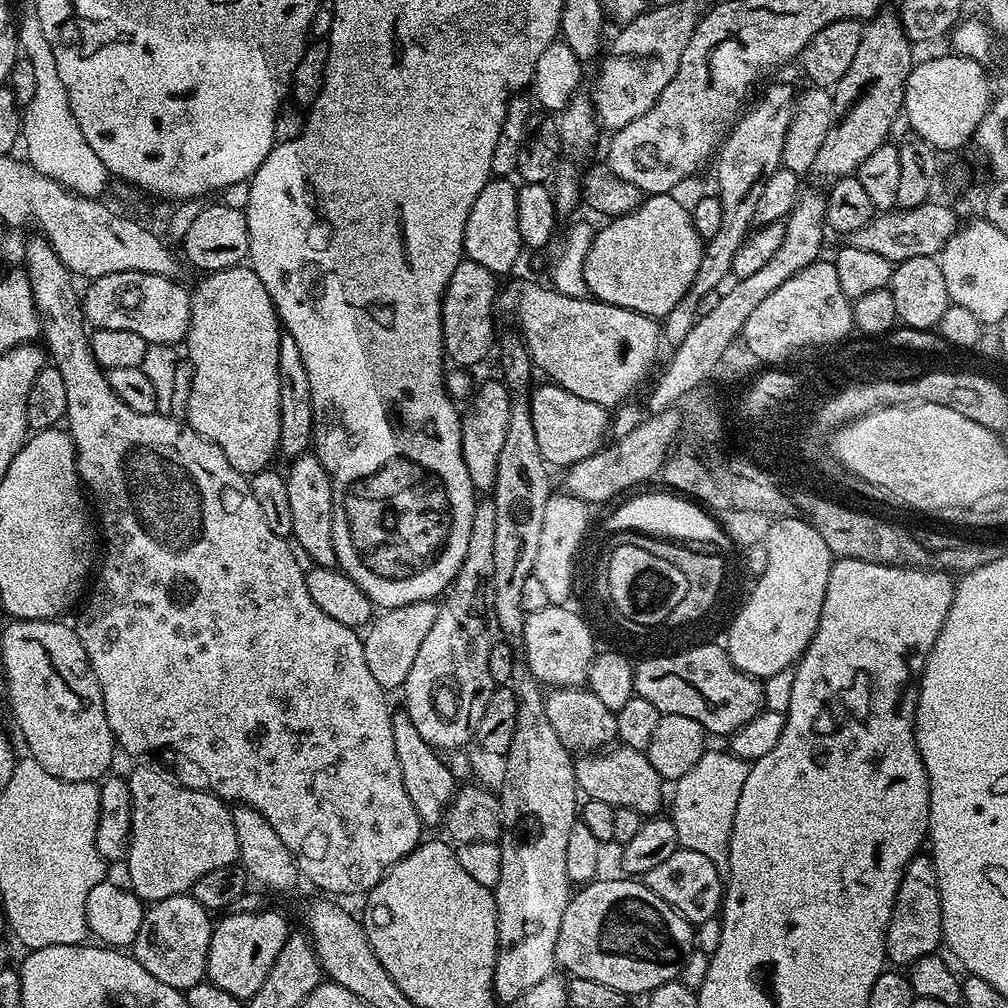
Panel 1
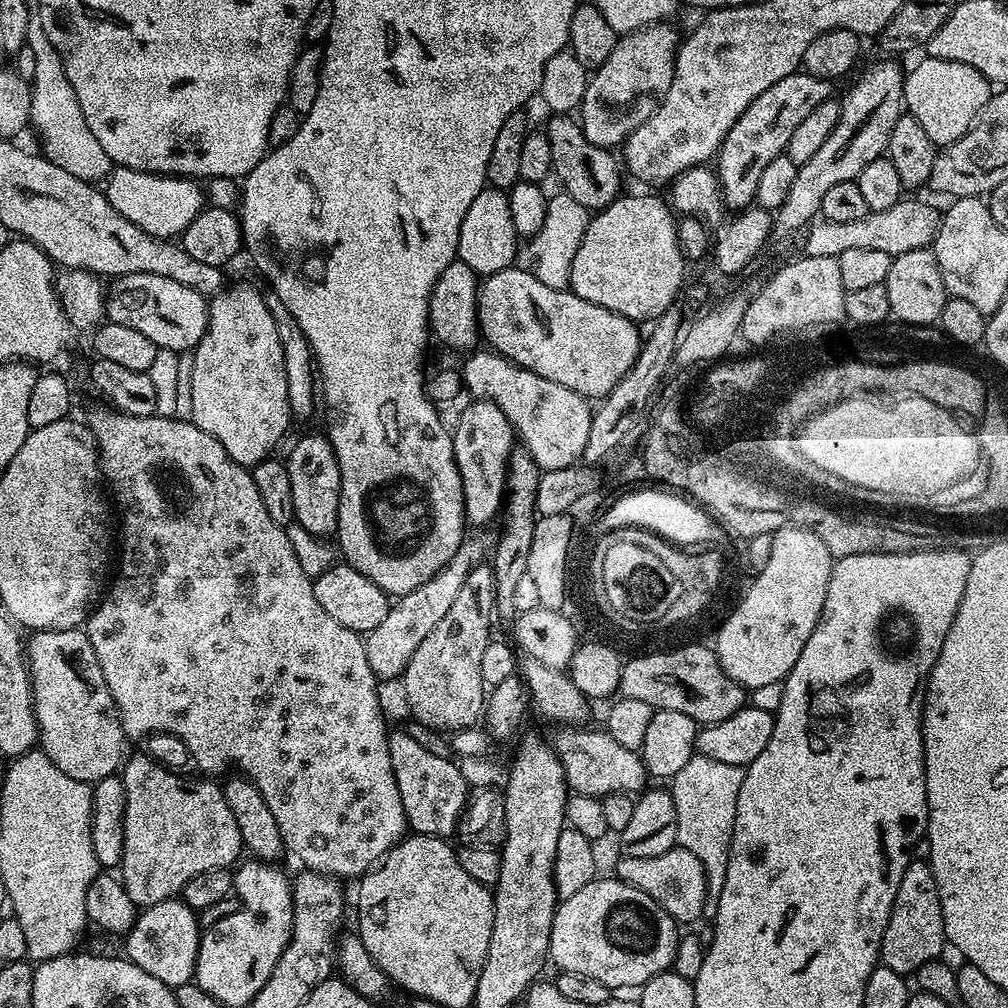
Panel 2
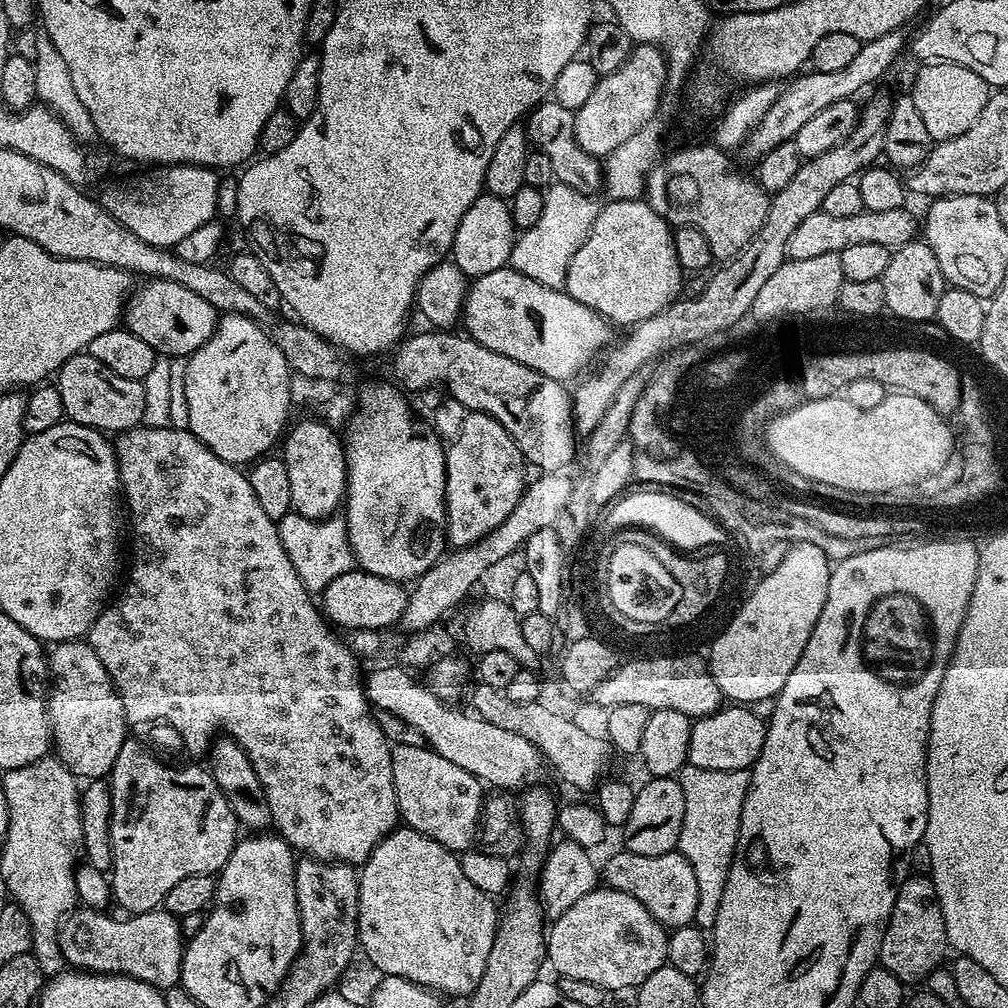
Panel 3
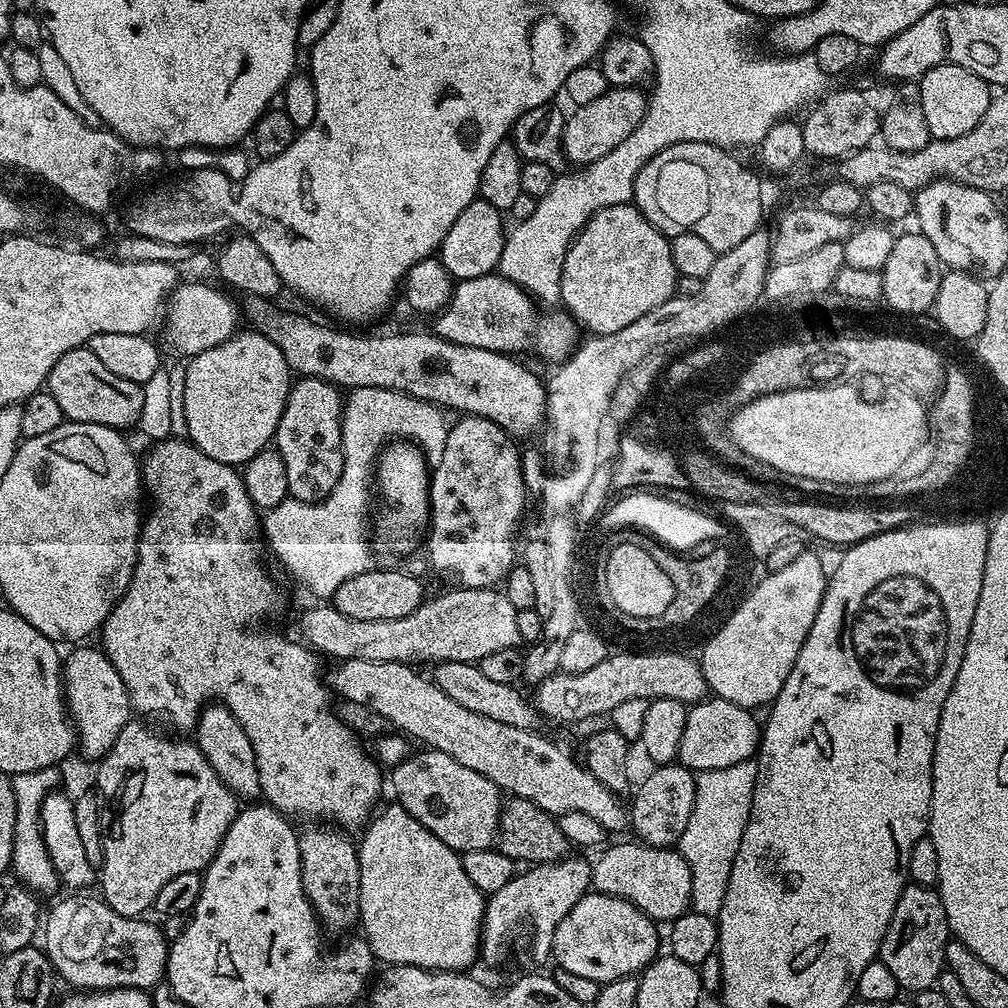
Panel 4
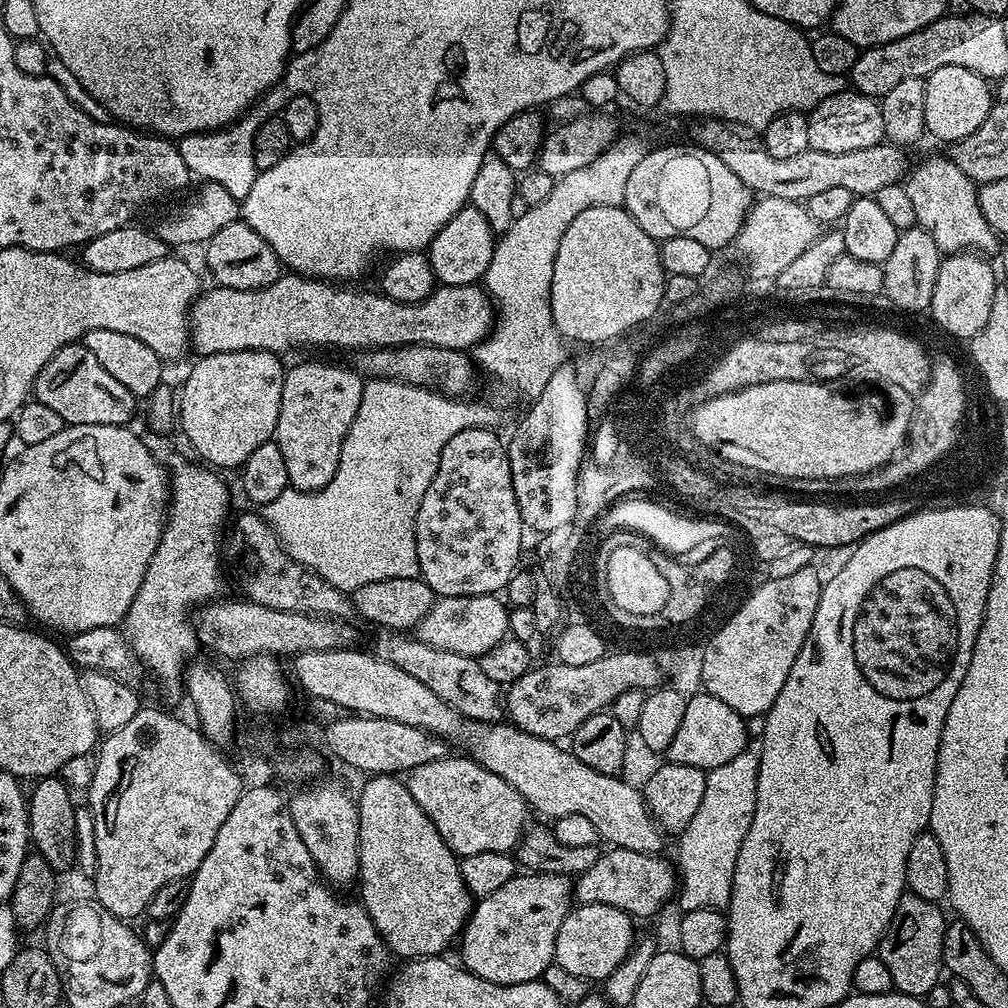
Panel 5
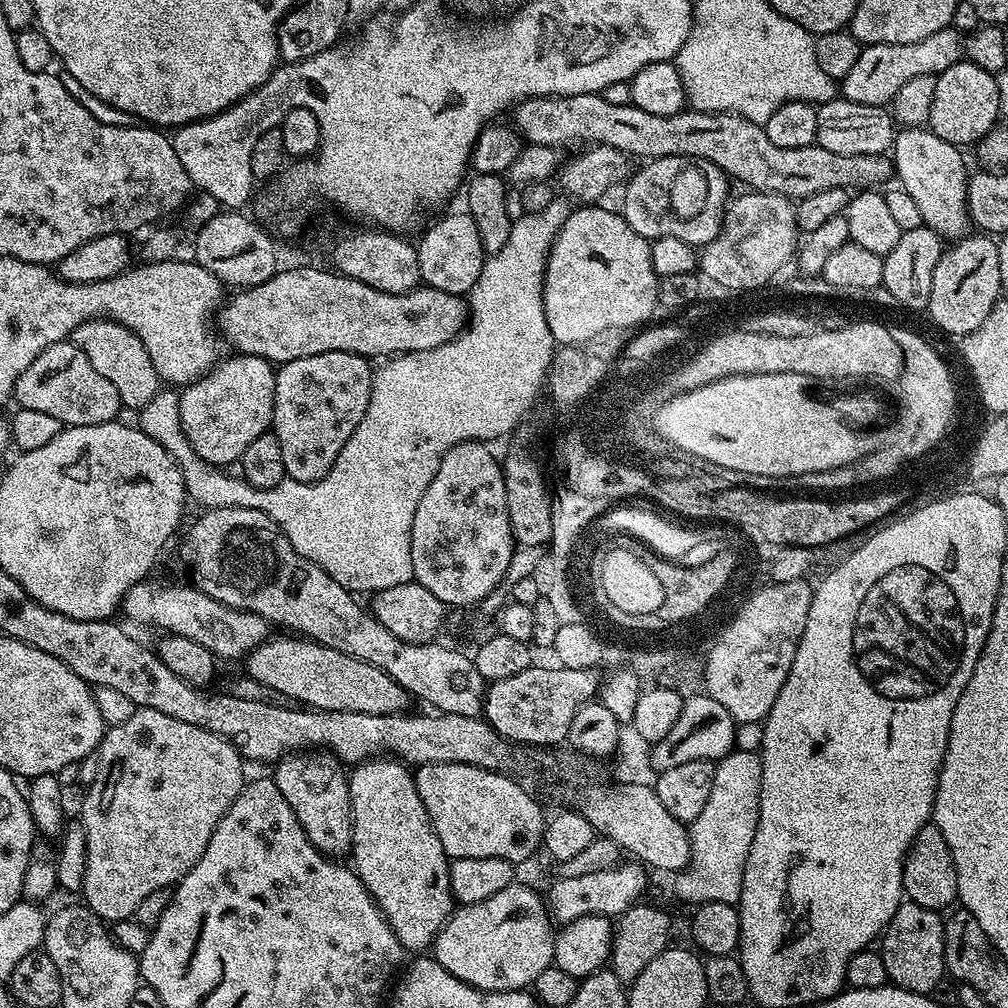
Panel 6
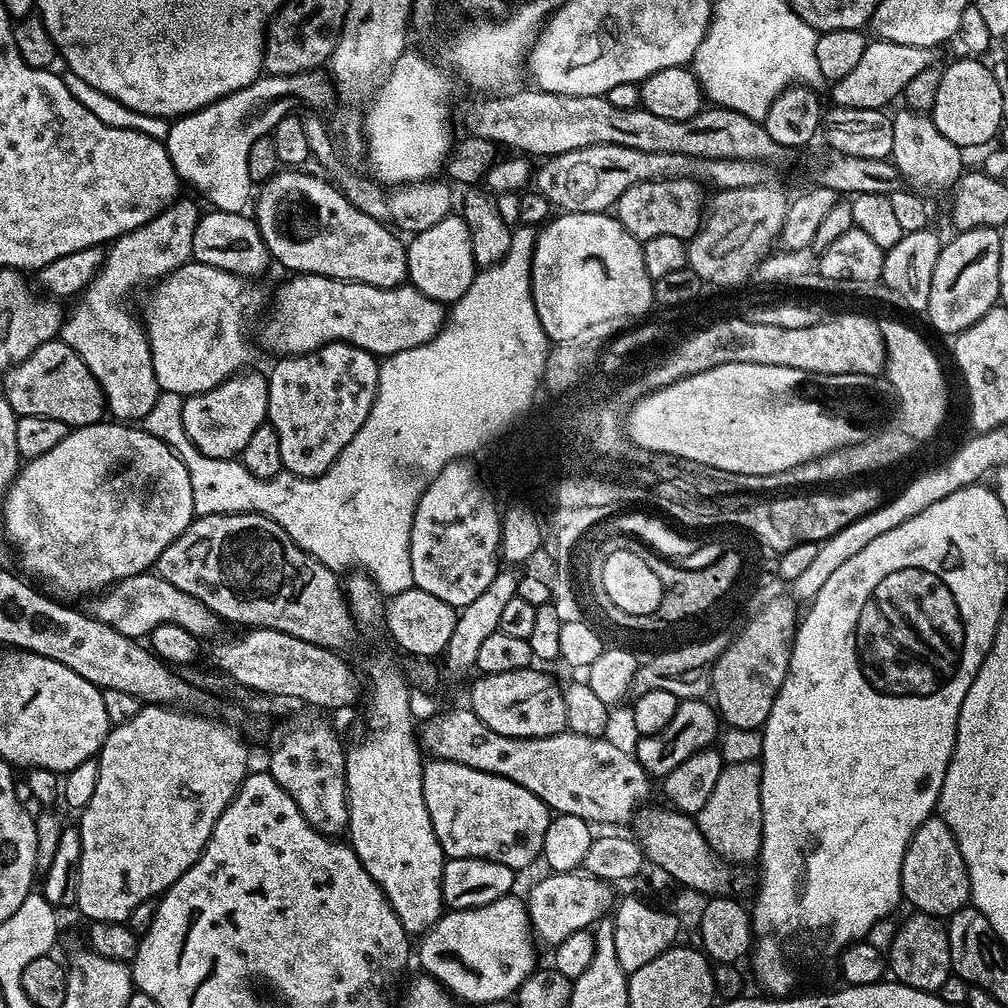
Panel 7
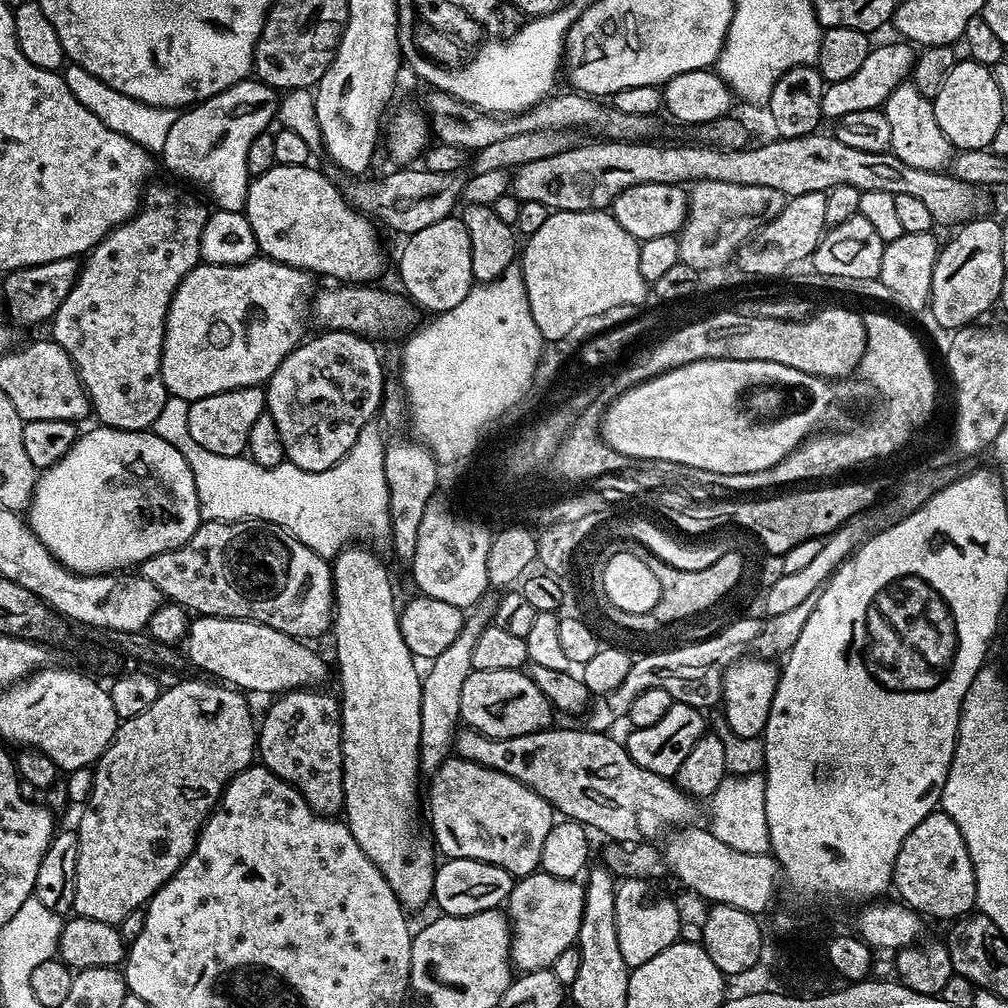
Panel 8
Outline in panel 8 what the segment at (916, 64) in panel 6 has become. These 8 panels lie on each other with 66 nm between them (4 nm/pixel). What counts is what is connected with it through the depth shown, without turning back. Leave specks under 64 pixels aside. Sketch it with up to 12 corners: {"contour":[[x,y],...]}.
{"contour":[[877,43],[850,78],[825,87],[820,114],[835,122],[883,109],[911,77],[913,45]]}

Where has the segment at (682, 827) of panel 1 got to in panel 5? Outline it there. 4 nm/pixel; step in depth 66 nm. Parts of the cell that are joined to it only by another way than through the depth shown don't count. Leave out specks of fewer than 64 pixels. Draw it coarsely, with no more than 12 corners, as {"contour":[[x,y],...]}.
{"contour":[[760,757],[711,769],[679,833],[681,913],[727,909]]}

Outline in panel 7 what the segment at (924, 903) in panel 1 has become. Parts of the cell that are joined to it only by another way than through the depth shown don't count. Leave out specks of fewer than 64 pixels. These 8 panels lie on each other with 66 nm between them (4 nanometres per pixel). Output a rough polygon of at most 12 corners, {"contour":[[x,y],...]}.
{"contour":[[913,911],[886,947],[886,968],[939,993],[953,975],[947,927]]}

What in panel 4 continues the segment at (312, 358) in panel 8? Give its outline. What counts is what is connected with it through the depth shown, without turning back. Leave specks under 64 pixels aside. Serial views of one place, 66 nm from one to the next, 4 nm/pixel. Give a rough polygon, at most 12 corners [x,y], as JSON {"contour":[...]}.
{"contour":[[289,387],[274,447],[291,499],[325,500],[344,469],[344,396]]}

